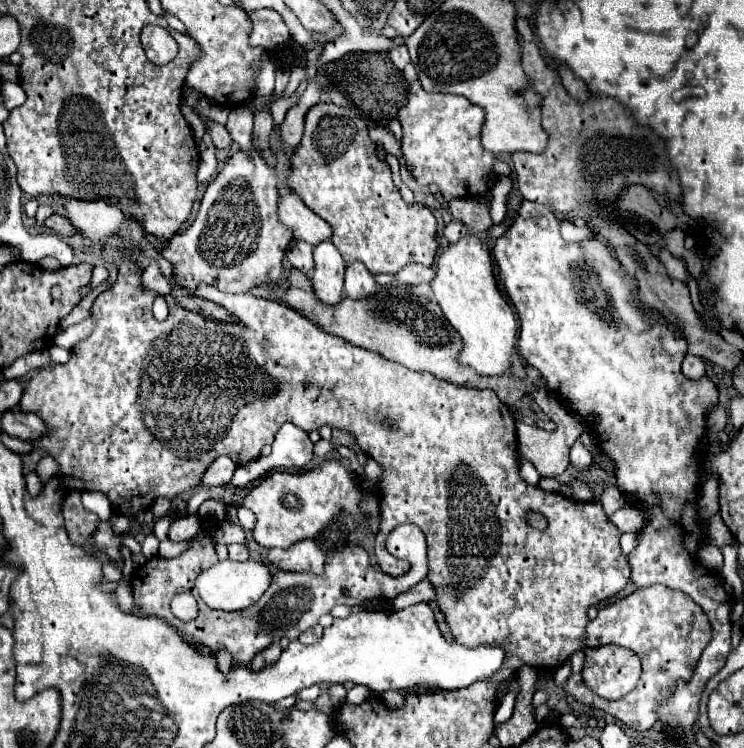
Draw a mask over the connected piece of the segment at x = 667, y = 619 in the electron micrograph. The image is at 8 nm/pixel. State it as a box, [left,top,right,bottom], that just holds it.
[565,585,711,731]

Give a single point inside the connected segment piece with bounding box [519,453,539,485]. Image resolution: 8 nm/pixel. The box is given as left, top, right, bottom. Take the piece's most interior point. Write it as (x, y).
(528, 472)

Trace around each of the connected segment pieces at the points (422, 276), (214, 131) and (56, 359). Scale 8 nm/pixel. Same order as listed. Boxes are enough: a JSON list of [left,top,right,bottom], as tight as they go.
[[395,263,435,285],[205,121,231,149],[50,344,70,364]]

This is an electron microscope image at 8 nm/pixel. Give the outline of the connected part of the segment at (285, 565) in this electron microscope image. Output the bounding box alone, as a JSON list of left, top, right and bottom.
[265,539,325,573]

